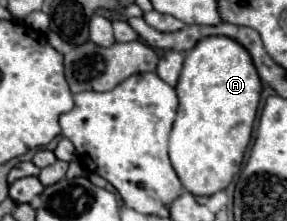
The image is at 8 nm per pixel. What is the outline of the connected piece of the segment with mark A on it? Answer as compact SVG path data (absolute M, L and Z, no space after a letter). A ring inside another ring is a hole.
M206 36L190 52L186 52L184 68L176 84L180 106L170 134L170 160L176 174L180 176L180 182L190 194L210 196L214 192L224 190L232 182L234 174L240 170L246 146L250 142L252 122L256 118L260 92L262 92L262 82L258 78L256 66L248 50L240 42L228 36Z

